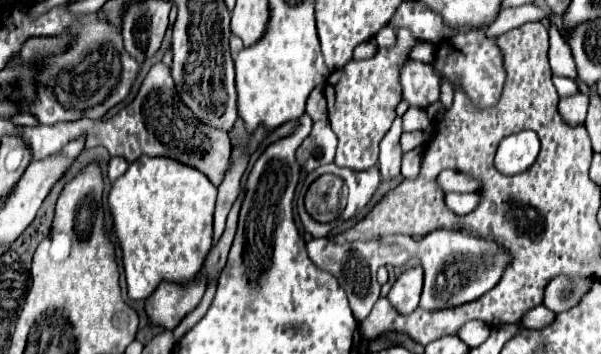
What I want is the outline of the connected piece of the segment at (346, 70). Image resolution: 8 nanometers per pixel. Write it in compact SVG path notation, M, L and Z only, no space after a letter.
M398 30L398 42L394 48L380 48L370 60L350 60L340 70L334 70L328 84L334 88L334 104L328 110L330 126L338 136L336 166L352 170L368 170L378 162L378 144L390 130L394 120L394 108L402 98L398 72L414 46L414 36L408 30Z

